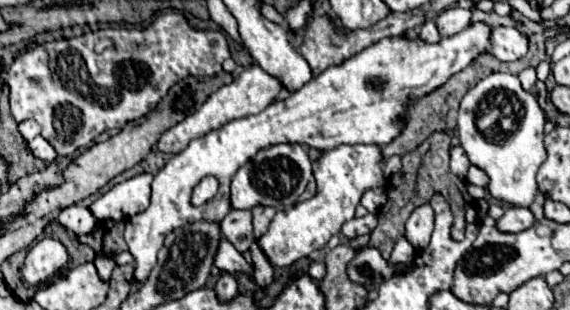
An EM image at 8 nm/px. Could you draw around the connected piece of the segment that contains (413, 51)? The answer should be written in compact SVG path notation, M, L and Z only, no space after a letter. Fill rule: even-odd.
M472 23L462 33L442 37L438 43L426 43L420 37L386 37L362 49L354 57L344 59L340 65L312 77L302 89L294 91L284 101L274 101L262 113L228 121L220 129L190 141L184 151L168 159L166 165L154 175L150 207L126 221L124 239L128 243L128 251L136 259L134 279L146 281L156 265L158 249L172 229L200 219L220 223L222 217L230 213L230 177L234 177L234 173L246 165L254 153L278 143L298 143L318 151L332 149L342 143L388 145L406 127L406 109L412 105L412 101L430 95L454 73L466 69L474 57L490 51L490 33L492 25ZM206 175L218 177L220 189L206 205L192 207L192 189ZM168 181L178 181L178 197Z

